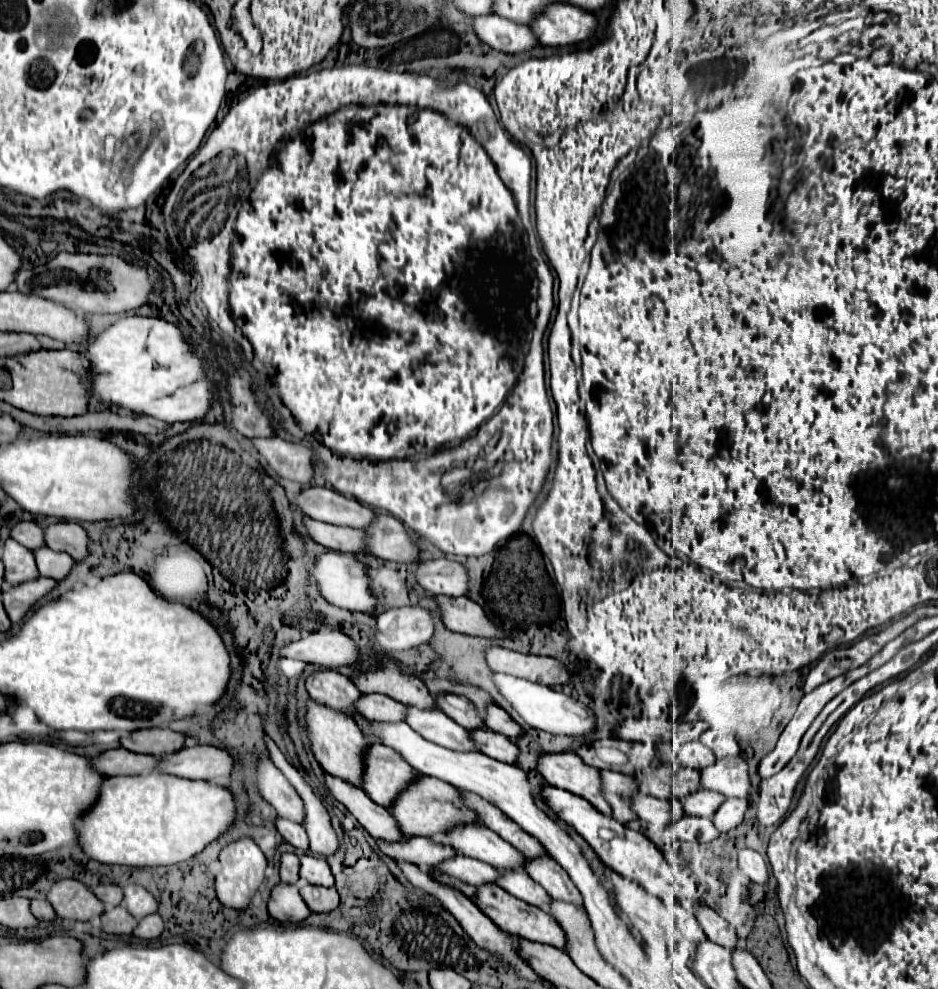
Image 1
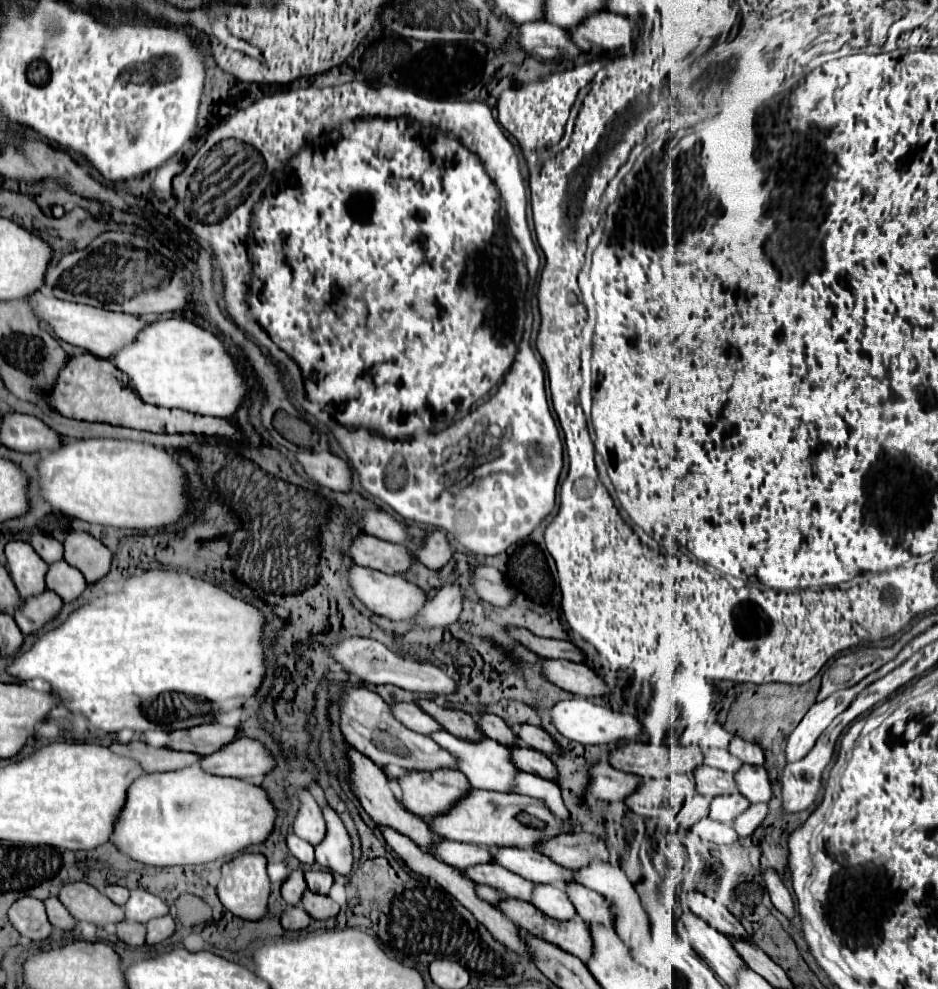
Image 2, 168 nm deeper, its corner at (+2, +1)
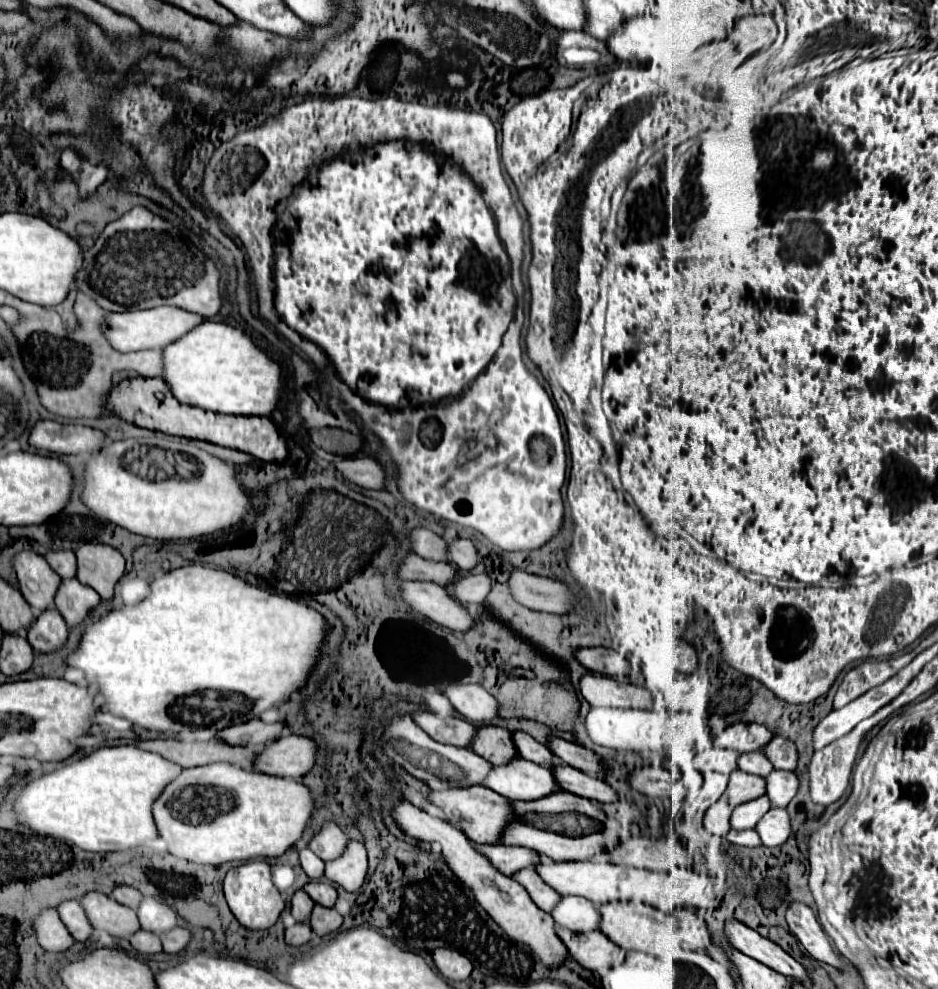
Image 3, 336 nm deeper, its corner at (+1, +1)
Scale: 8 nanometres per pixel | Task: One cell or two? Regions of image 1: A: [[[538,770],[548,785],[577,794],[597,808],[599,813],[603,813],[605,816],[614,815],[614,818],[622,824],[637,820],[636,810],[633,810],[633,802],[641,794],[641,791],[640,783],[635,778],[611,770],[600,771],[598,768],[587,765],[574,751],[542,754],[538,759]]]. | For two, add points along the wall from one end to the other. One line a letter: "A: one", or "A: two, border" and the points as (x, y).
A: two, border (600, 771), (602, 794), (610, 805), (612, 814)

